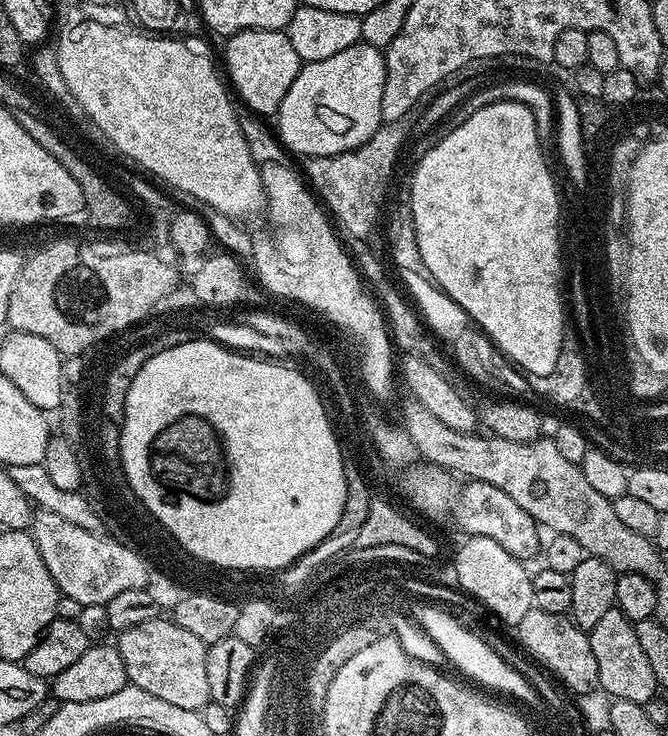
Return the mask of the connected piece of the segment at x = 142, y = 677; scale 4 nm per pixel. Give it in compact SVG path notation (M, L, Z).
M157 618L138 626L130 626L130 630L119 633L118 640L122 666L126 668L130 684L146 690L146 694L154 694L154 698L162 698L162 702L182 706L182 710L199 712L206 707L210 700L210 685L206 679L208 645L202 642L202 638L194 638L190 630L182 630L182 626L178 626L171 618Z

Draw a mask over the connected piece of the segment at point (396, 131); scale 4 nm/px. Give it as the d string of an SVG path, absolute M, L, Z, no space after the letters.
M407 119L395 120L389 124L381 123L379 130L365 144L349 152L333 156L303 157L303 175L311 191L322 201L323 207L330 213L331 219L356 238L368 238L376 219L380 216L380 207L384 204L384 191L388 188L388 179L396 168L396 159L404 148L404 139L408 136Z

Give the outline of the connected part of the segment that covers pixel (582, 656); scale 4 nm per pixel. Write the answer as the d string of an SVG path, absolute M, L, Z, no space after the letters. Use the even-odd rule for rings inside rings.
M532 607L526 618L522 618L522 622L514 625L514 632L516 632L515 643L539 667L551 673L561 685L564 683L570 691L576 692L577 697L585 696L600 688L598 661L594 659L594 650L590 650L588 632L578 627L571 615L550 614L547 610Z

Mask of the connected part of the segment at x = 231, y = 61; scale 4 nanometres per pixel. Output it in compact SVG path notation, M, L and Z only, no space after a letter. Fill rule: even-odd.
M242 30L238 34L227 37L224 48L224 64L228 67L227 79L232 79L231 87L236 87L235 95L244 99L244 104L257 117L272 118L280 111L282 98L286 98L286 90L290 90L290 82L298 78L302 62L290 43L287 31L281 30Z

